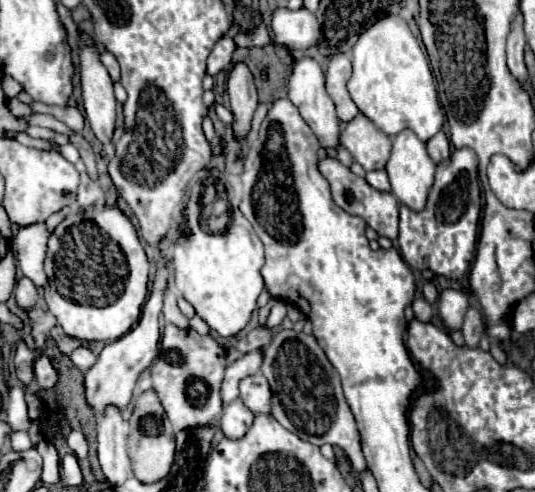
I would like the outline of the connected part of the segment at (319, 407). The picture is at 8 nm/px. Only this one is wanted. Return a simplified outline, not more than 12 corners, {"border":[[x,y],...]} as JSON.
{"border":[[274,334],[272,414],[366,470],[340,378],[312,334]]}

